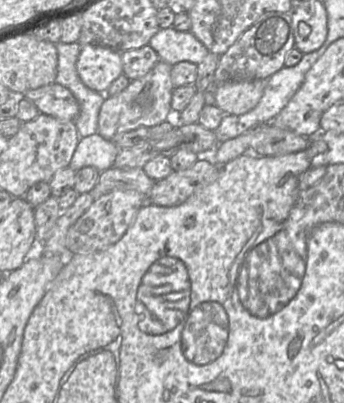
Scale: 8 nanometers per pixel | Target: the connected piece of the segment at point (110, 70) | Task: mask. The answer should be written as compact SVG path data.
M82 45L76 69L85 85L107 94L111 84L123 73L122 52L102 45Z

